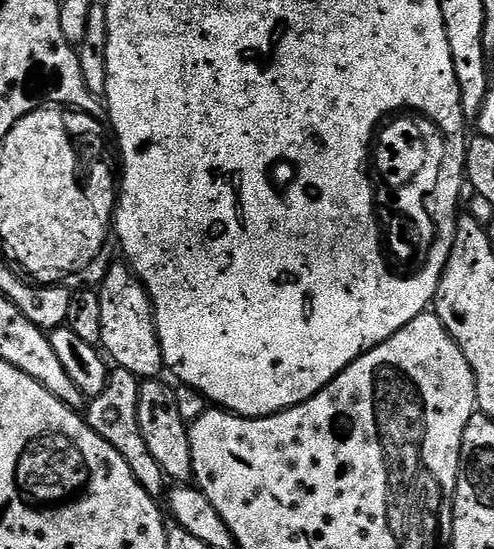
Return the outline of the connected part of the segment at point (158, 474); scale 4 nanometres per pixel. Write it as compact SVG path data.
M115 368L106 378L104 391L100 391L100 395L89 398L84 416L92 431L96 431L96 435L100 435L104 443L112 443L112 447L120 451L120 459L128 463L132 475L136 475L136 483L140 483L140 487L144 487L144 491L148 491L150 497L158 499L161 498L162 492L162 496L167 492L168 479L160 463L156 463L156 459L152 459L151 453L148 452L148 443L144 443L144 435L140 435L139 403L140 379L132 375L132 371Z

